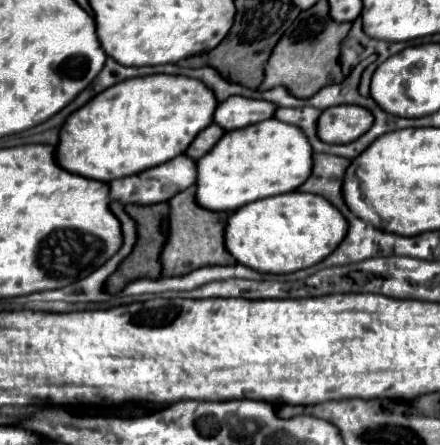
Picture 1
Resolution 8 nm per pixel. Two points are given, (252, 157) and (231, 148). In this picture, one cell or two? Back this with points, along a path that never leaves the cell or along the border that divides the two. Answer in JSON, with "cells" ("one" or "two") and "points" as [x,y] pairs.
{"cells":"one","points":[[242,148]]}

